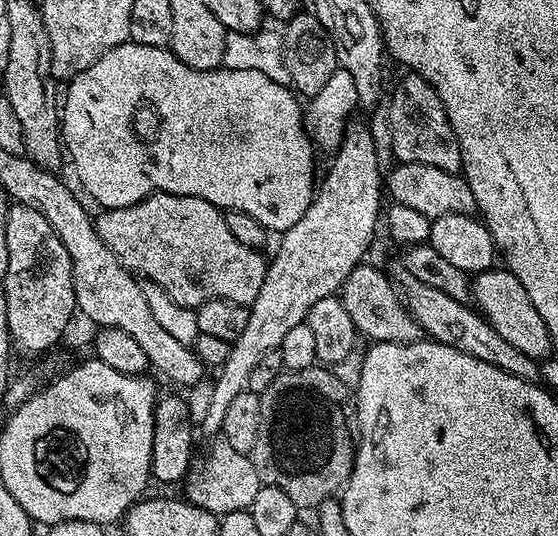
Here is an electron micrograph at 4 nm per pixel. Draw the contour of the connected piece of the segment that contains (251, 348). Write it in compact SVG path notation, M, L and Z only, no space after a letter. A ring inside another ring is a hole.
M351 124L342 134L342 145L333 154L334 162L326 173L326 178L321 178L317 186L317 196L314 202L304 211L300 223L293 225L291 229L281 234L282 242L274 253L274 258L269 258L264 283L260 283L260 295L248 306L244 331L230 346L228 359L217 370L218 377L213 378L212 403L204 419L200 423L200 429L206 439L221 434L224 414L228 411L228 403L236 399L238 393L247 392L246 384L252 367L268 351L278 349L280 343L284 343L284 335L292 331L292 327L303 324L316 303L325 297L333 297L341 290L342 284L350 278L350 273L357 265L363 264L366 252L374 241L374 232L380 229L380 214L383 212L381 197L384 197L384 169L378 166L378 149L374 146L374 137L362 125Z

